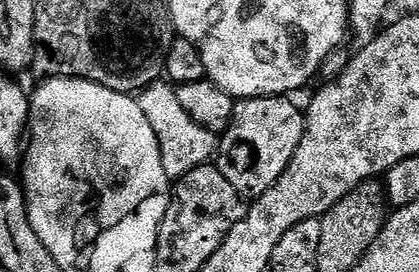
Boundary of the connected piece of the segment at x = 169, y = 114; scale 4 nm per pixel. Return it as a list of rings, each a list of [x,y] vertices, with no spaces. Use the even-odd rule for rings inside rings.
[[[158,82],[140,93],[141,109],[151,122],[155,136],[159,138],[159,150],[163,154],[163,168],[167,170],[170,181],[176,182],[186,176],[191,170],[210,163],[219,148],[219,140],[214,133],[208,132],[187,110],[177,97],[177,89],[172,83]]]

